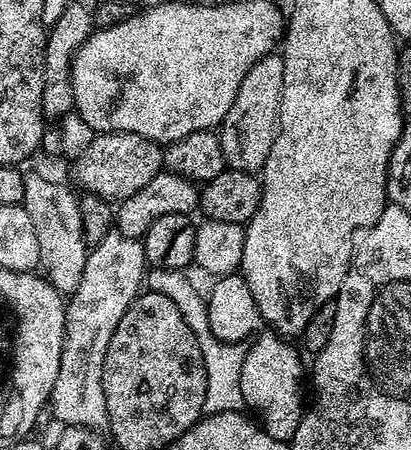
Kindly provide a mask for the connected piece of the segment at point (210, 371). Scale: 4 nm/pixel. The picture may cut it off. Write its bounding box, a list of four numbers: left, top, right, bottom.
[145,269,247,414]

